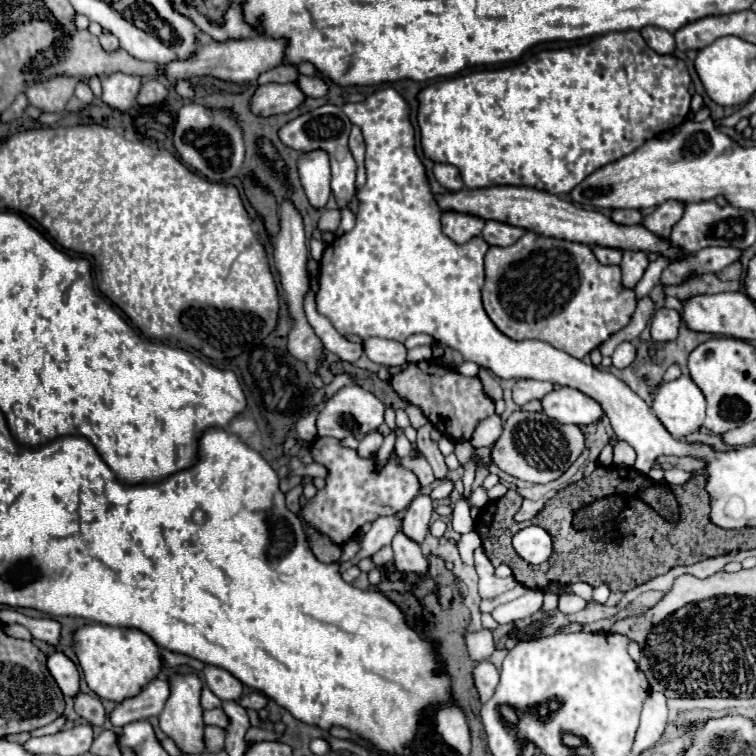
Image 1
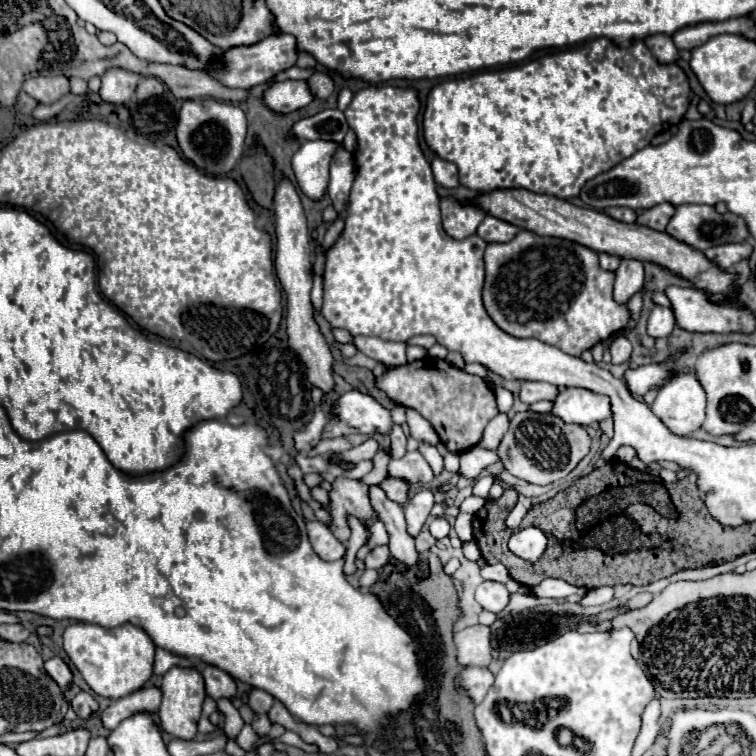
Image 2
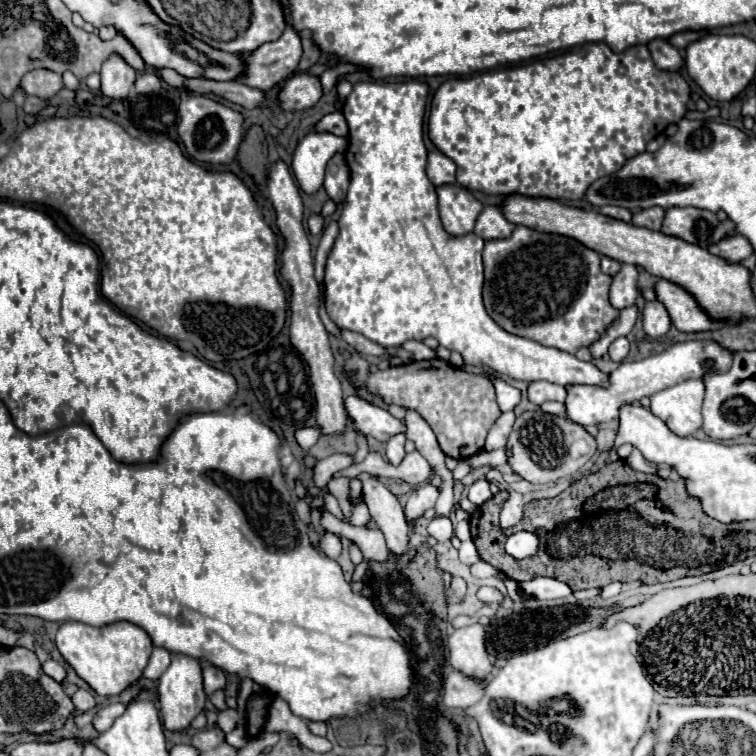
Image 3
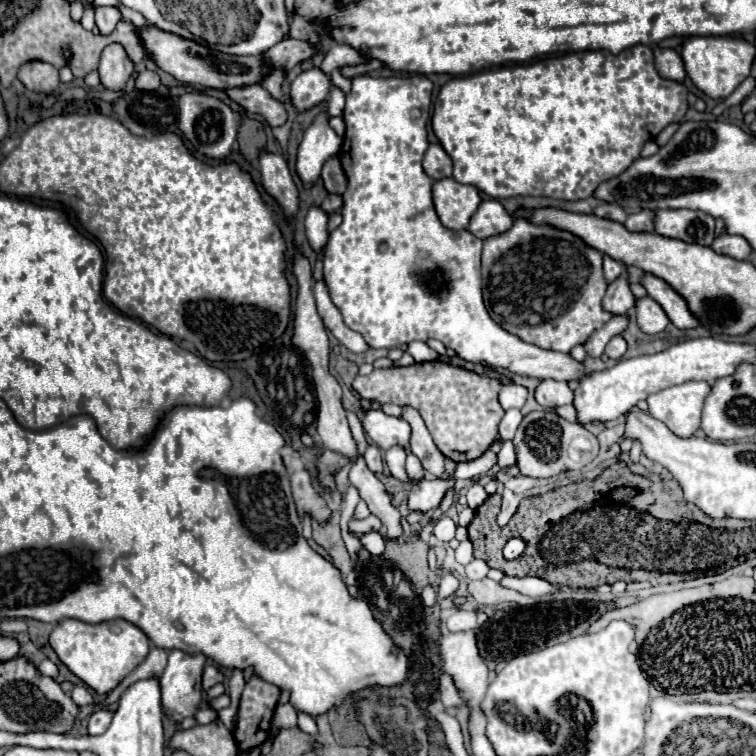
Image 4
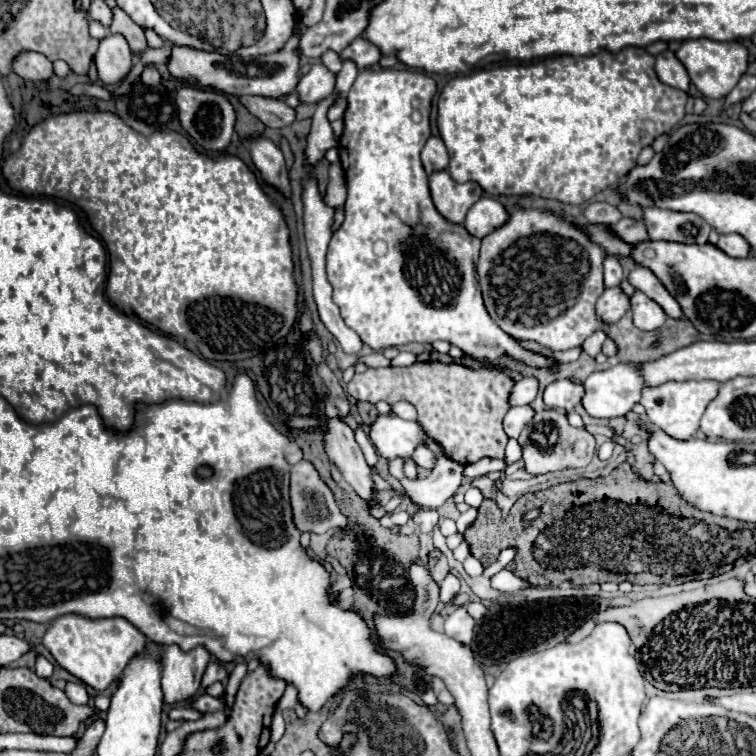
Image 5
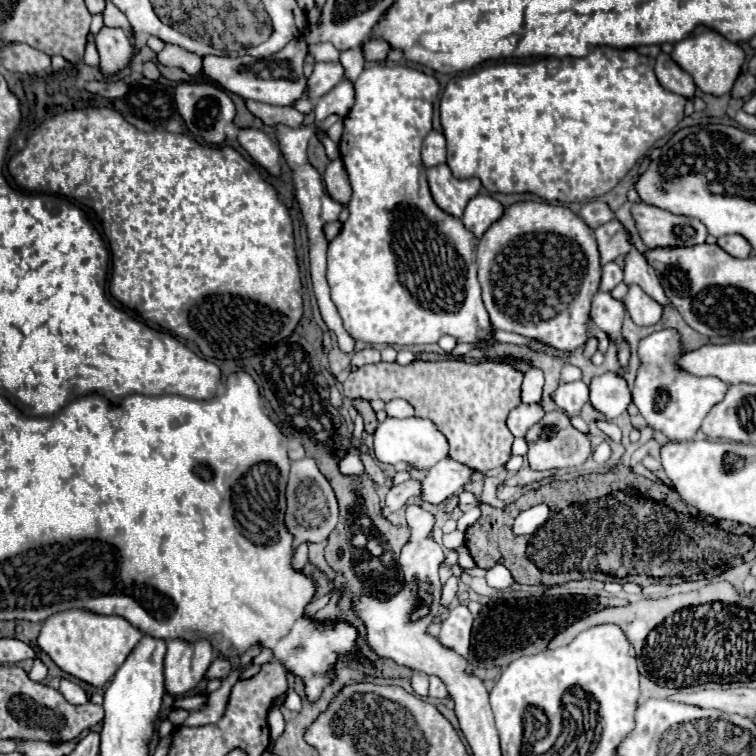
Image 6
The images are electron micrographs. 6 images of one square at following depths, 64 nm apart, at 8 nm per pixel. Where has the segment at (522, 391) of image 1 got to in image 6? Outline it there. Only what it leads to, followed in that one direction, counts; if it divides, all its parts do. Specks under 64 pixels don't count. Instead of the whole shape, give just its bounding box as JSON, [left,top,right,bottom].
[552,382,588,416]

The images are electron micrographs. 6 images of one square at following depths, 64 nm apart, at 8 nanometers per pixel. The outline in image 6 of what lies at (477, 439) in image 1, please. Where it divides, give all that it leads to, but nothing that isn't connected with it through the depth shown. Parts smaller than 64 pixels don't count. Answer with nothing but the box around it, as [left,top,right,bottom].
[508,404,544,438]

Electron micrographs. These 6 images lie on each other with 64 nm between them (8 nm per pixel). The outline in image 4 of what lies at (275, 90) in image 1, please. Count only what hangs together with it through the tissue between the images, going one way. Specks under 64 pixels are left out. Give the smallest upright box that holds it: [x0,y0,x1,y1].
[290,68,330,110]

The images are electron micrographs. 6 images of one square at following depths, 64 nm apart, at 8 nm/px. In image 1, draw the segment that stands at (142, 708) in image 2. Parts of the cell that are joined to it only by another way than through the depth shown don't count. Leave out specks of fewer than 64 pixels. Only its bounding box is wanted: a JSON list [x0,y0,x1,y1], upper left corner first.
[110,678,170,728]

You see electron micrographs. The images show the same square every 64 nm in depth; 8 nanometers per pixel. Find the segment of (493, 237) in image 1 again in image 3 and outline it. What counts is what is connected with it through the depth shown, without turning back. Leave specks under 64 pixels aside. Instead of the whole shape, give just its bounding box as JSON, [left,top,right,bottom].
[474,206,514,240]

